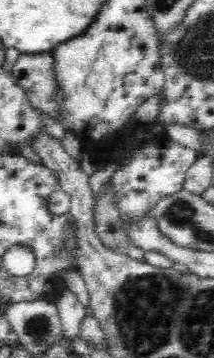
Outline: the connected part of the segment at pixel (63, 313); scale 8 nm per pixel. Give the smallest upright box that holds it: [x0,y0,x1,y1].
[55,288,86,342]

